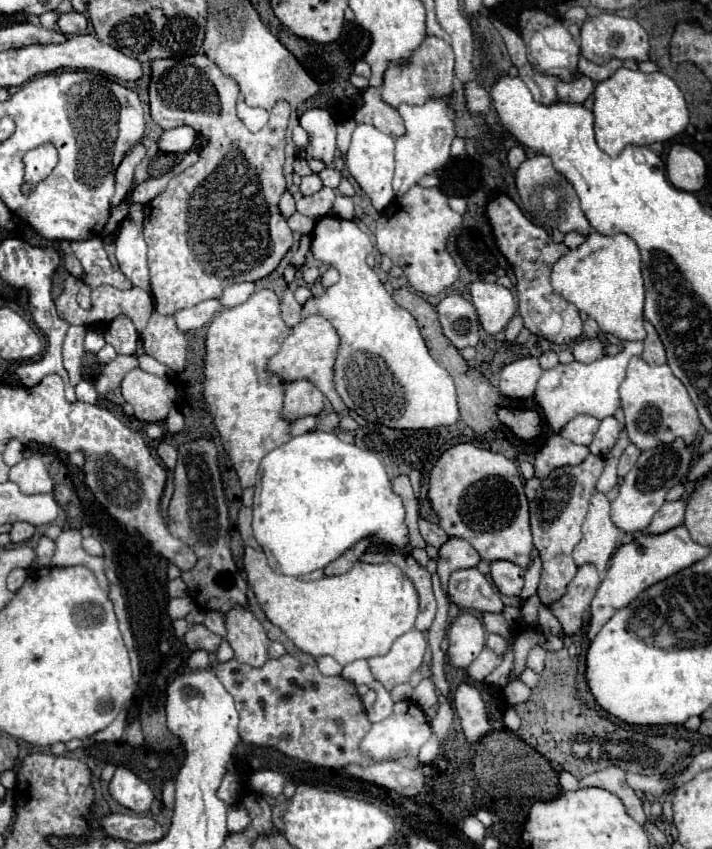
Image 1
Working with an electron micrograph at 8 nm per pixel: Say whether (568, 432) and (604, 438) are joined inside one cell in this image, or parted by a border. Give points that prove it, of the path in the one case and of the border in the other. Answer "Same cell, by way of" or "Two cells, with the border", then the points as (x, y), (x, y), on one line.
Two cells, with the border (588, 447), (592, 443), (592, 440), (594, 439), (594, 434), (596, 434), (596, 432), (598, 431), (601, 421)

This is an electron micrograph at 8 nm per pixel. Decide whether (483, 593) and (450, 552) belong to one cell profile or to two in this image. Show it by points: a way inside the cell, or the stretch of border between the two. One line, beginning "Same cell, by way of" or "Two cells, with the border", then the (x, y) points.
Two cells, with the border (449, 597), (448, 584), (450, 574), (452, 574), (452, 572), (455, 572), (456, 570), (477, 567)

